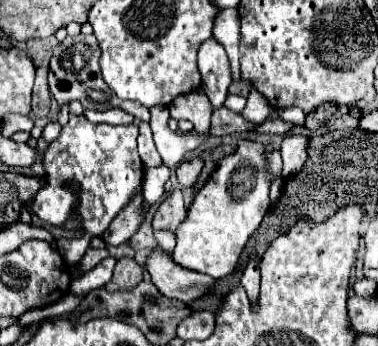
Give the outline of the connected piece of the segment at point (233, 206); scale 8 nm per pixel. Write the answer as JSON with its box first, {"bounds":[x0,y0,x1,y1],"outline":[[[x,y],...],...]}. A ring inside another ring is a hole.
{"bounds":[172,140,272,278],"outline":[[[238,140],[236,150],[230,156],[224,156],[220,160],[220,164],[216,166],[216,172],[210,174],[206,184],[192,198],[192,204],[188,208],[188,216],[180,224],[180,228],[176,230],[178,244],[172,252],[172,258],[180,266],[202,272],[202,274],[208,274],[212,278],[224,278],[230,272],[234,272],[246,240],[260,226],[260,222],[262,222],[262,218],[264,218],[264,214],[268,212],[268,206],[270,206],[268,192],[270,192],[272,178],[270,178],[270,170],[266,170],[264,164],[268,164],[266,148],[258,142],[252,142],[252,140]]]}

